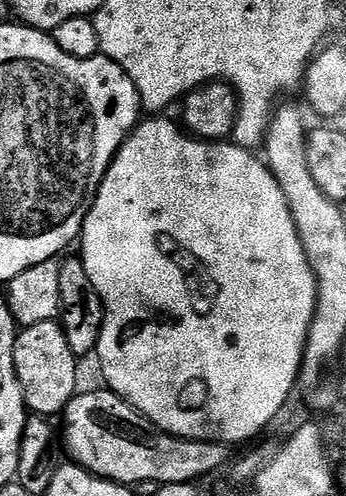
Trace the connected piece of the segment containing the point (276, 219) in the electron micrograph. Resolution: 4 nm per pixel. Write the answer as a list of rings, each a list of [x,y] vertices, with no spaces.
[[[147,118],[136,124],[134,132],[127,137],[127,140],[119,148],[119,152],[111,160],[103,182],[95,193],[94,199],[90,201],[87,216],[84,218],[83,231],[81,233],[81,259],[85,266],[85,274],[89,274],[89,282],[93,282],[93,290],[103,303],[103,329],[99,335],[99,347],[97,357],[99,364],[103,367],[103,376],[107,379],[106,387],[116,392],[129,406],[133,406],[142,414],[146,420],[152,420],[163,432],[171,436],[180,436],[186,440],[212,440],[218,444],[234,446],[242,440],[251,440],[262,428],[267,428],[275,420],[275,415],[287,404],[291,391],[297,388],[297,381],[303,362],[303,347],[307,341],[307,331],[311,325],[311,319],[315,313],[315,275],[305,258],[305,250],[301,246],[301,238],[297,234],[297,226],[293,222],[293,214],[289,214],[289,202],[285,202],[285,194],[281,194],[281,186],[277,186],[277,178],[267,169],[262,159],[255,157],[254,151],[239,147],[234,142],[208,142],[188,134],[176,121],[166,118]]]

